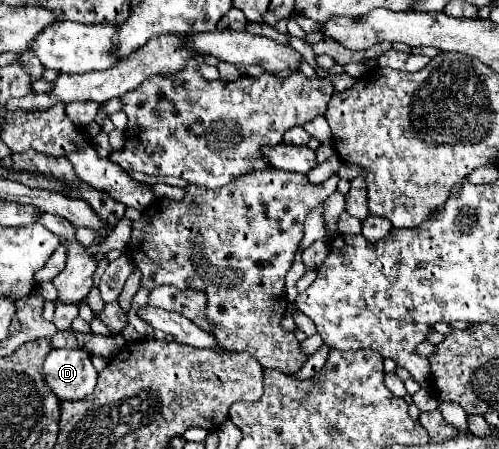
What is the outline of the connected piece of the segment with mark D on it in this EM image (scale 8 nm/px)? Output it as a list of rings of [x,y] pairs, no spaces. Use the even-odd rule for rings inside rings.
[[[51,349],[43,363],[43,375],[61,401],[83,399],[97,383],[91,355],[83,349]]]

